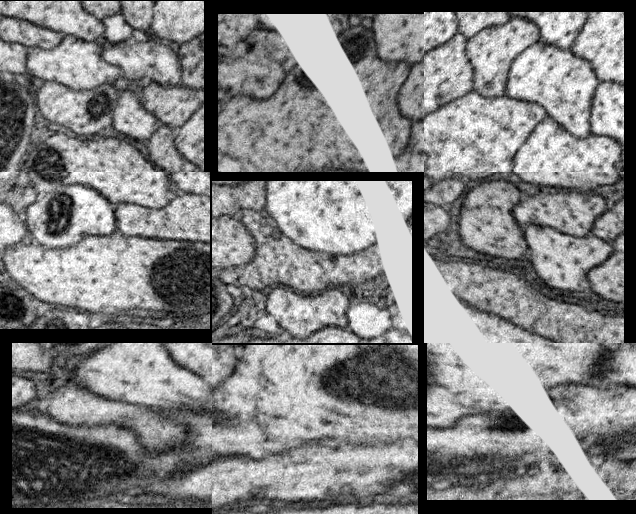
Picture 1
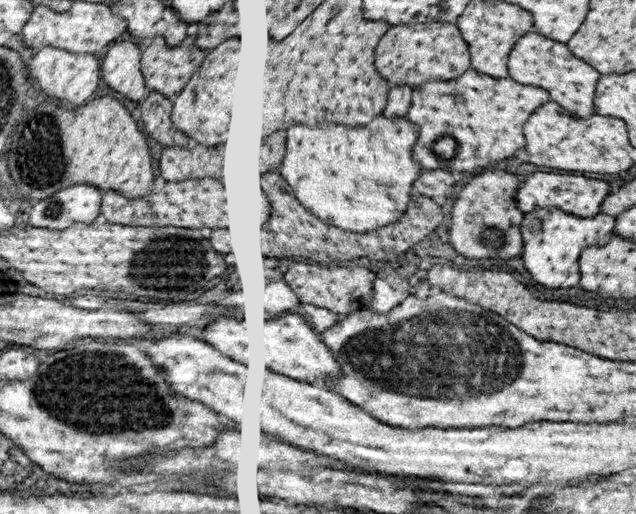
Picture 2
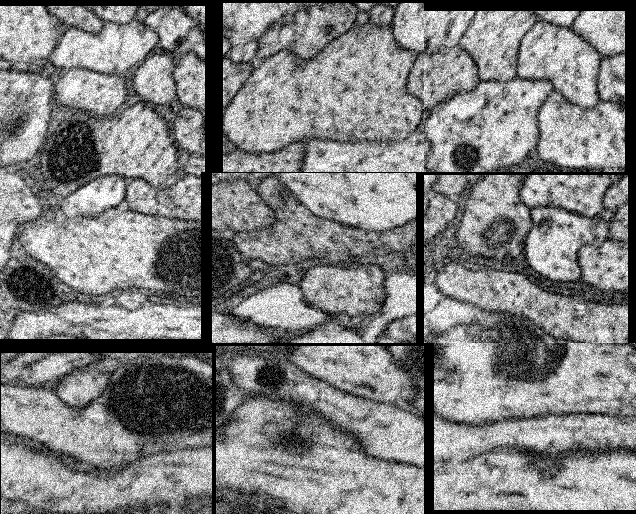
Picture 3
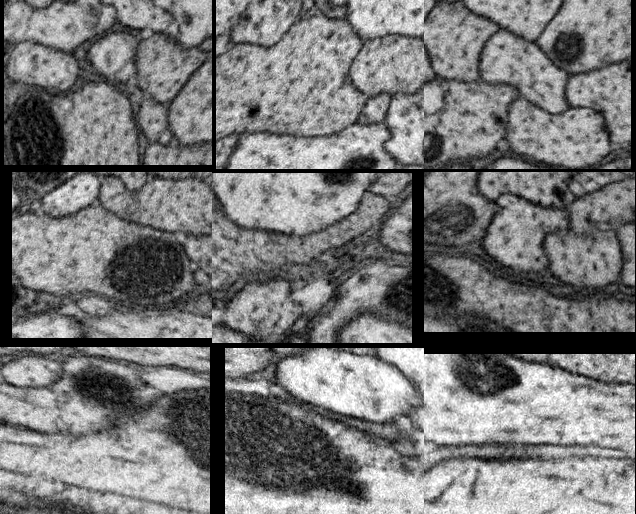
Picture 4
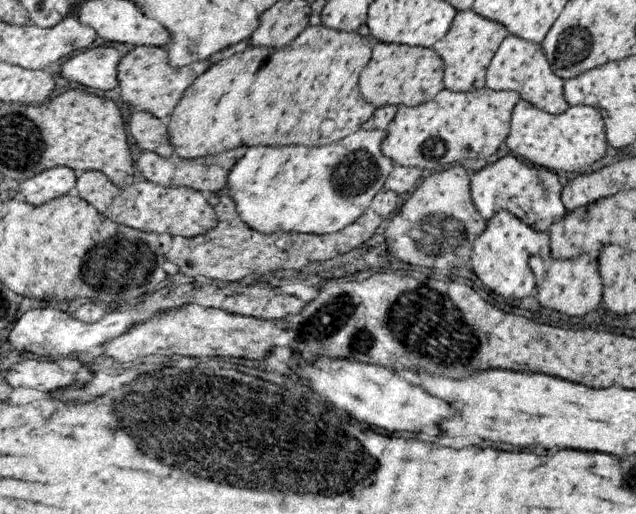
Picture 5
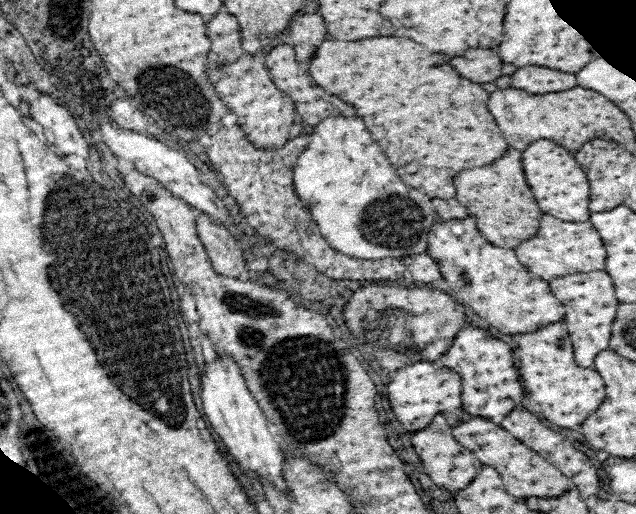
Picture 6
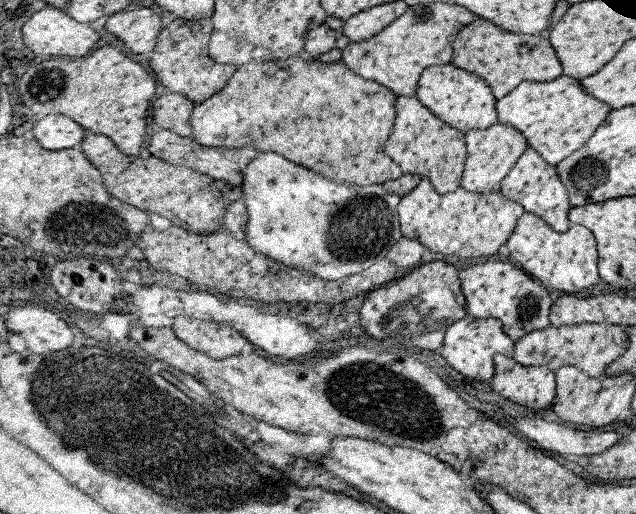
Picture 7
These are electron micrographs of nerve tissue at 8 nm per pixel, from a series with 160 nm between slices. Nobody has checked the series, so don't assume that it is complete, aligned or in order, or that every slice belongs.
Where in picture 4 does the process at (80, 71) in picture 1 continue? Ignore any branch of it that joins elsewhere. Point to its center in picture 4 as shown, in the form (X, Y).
(62, 26)

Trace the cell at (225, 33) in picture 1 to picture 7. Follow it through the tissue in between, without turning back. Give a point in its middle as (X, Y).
(244, 27)

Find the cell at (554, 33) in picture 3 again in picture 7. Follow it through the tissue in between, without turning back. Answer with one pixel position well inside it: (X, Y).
(533, 183)

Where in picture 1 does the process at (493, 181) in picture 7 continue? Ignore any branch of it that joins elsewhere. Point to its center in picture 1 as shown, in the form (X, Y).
(491, 51)

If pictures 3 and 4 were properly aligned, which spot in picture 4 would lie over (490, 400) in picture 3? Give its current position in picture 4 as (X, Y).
(434, 420)

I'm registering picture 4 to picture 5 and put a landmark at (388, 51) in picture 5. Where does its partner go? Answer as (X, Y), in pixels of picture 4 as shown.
(372, 41)

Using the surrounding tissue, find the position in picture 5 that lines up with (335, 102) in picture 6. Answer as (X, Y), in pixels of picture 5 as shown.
(211, 157)

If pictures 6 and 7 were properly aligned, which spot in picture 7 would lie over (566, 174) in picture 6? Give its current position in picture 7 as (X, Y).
(464, 86)

